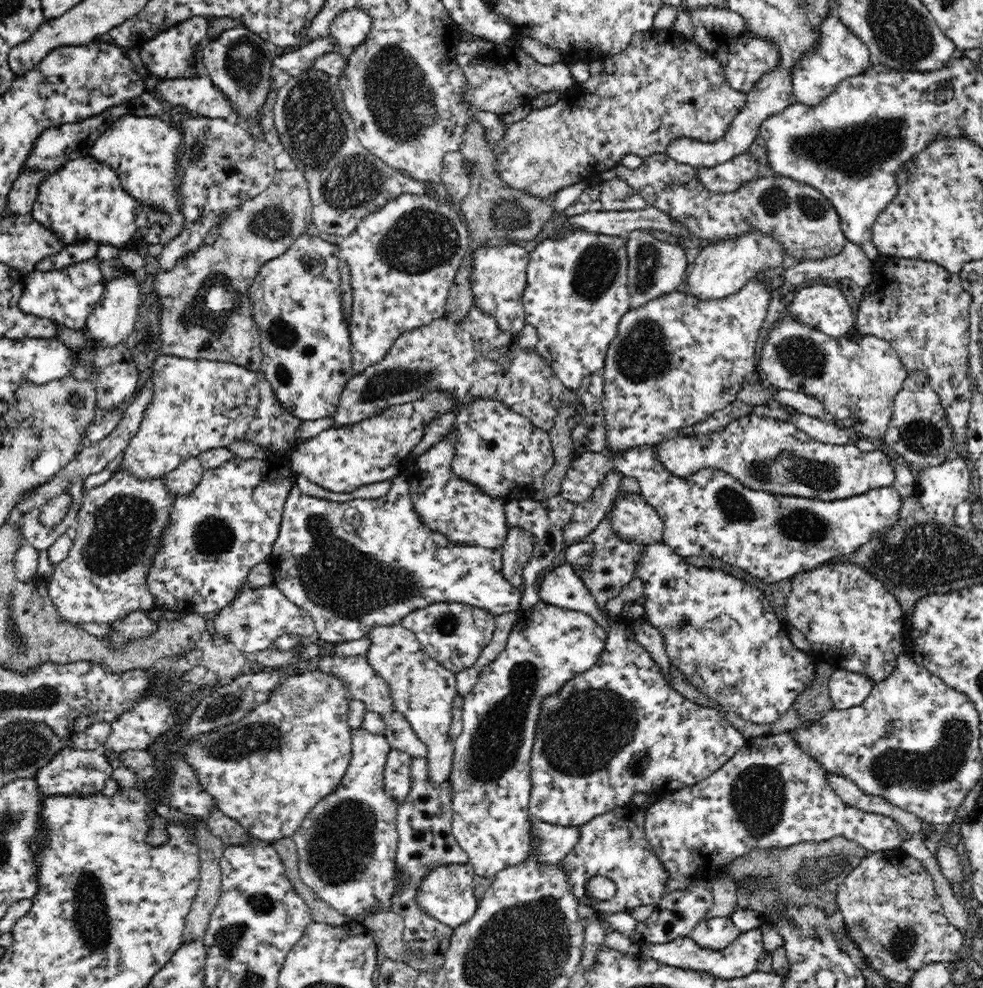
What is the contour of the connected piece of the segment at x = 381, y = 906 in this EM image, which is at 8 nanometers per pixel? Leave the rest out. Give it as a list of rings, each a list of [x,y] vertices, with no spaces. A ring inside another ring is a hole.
[[[364,727],[351,729],[351,760],[344,778],[336,790],[324,796],[306,815],[301,827],[291,836],[299,857],[299,876],[318,898],[332,906],[338,913],[350,918],[376,911],[391,911],[392,896],[400,890],[396,883],[398,803],[384,788],[383,770],[391,746],[384,734],[372,734]]]

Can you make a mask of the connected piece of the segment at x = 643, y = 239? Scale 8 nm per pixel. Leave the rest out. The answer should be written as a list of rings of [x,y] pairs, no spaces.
[[[632,230],[626,237],[628,255],[627,290],[631,292],[630,308],[683,288],[688,260],[680,245],[657,240],[649,230]]]

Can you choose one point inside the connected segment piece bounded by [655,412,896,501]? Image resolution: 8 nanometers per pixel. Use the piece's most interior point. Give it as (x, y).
(763, 453)

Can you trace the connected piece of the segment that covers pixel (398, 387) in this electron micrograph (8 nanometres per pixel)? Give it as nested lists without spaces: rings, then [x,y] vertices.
[[[472,306],[460,322],[452,322],[443,317],[421,328],[405,332],[394,341],[381,362],[366,368],[362,373],[355,374],[352,379],[348,380],[342,392],[340,404],[334,414],[330,416],[334,423],[333,428],[358,424],[358,422],[367,420],[366,418],[378,416],[385,408],[422,400],[428,392],[452,394],[457,399],[456,407],[468,405],[474,400],[498,400],[511,408],[512,412],[525,416],[535,428],[540,428],[547,433],[554,426],[557,408],[562,402],[573,404],[576,407],[576,414],[572,419],[577,426],[580,426],[584,420],[582,399],[575,394],[574,390],[562,385],[544,358],[536,350],[524,352],[518,344],[516,334],[502,332],[491,316]]]

